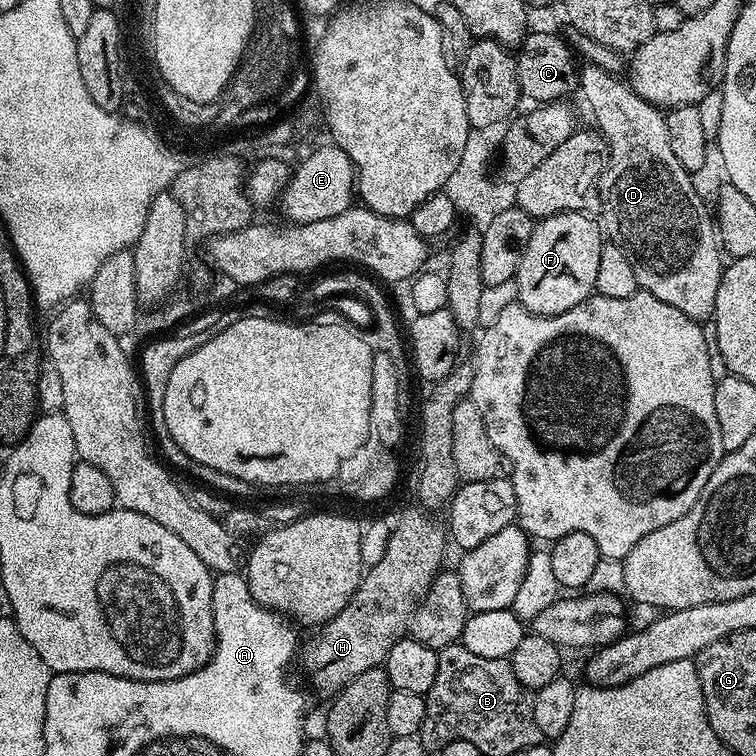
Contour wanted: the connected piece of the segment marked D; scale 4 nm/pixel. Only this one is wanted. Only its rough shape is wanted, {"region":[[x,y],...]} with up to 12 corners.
{"region":[[585,63],[599,215],[643,291],[704,322],[722,245],[665,113]]}

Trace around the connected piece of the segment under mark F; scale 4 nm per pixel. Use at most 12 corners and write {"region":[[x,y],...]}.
{"region":[[587,212],[533,227],[514,281],[535,316],[595,293],[606,240]]}

